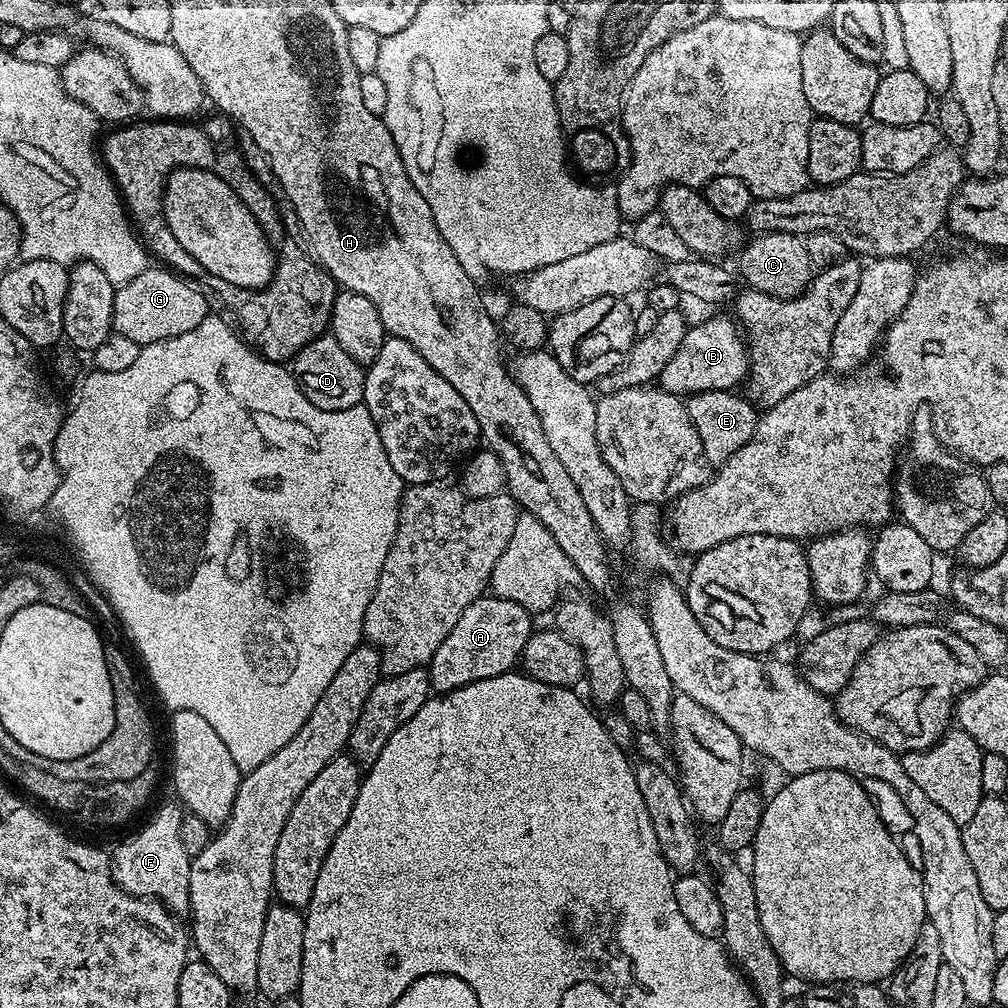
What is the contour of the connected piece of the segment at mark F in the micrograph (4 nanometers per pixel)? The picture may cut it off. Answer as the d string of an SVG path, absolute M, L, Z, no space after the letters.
M173 802L160 808L148 824L144 824L129 840L124 840L116 849L111 849L112 877L122 890L132 896L155 898L173 914L188 912L190 906L191 859L178 838L178 826L182 826L185 813L179 803Z

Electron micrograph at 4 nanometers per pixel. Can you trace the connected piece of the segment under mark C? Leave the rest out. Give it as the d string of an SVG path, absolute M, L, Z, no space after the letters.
M762 232L753 235L739 249L738 255L740 255L738 272L743 283L745 280L745 285L748 288L758 290L762 294L791 300L802 295L812 282L814 269L810 262L810 254L806 254L803 236L780 232Z

